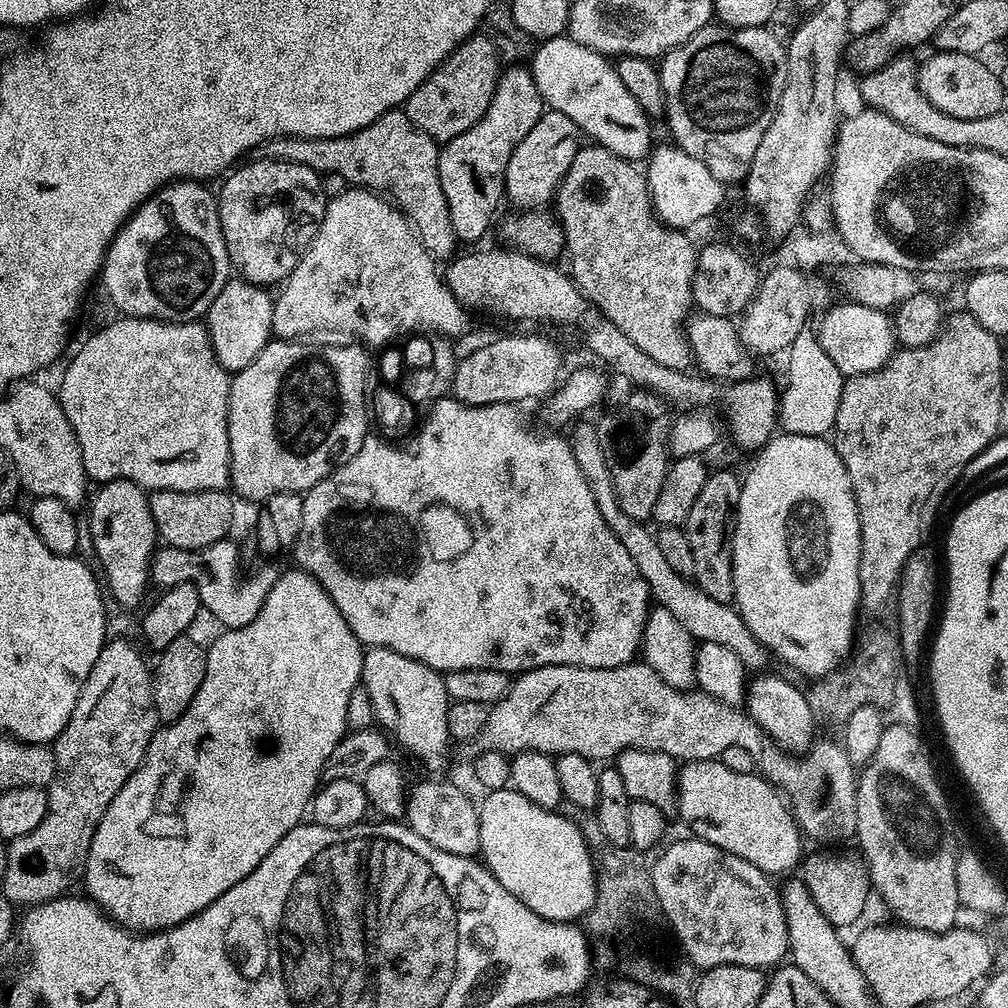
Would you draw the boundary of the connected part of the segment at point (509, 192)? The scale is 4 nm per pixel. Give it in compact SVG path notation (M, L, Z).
M545 110L534 122L530 134L518 142L514 154L510 154L510 162L506 166L504 190L507 199L516 204L520 210L536 210L545 207L560 189L560 179L570 170L570 162L574 162L574 154L582 147L580 128L566 118L566 114Z

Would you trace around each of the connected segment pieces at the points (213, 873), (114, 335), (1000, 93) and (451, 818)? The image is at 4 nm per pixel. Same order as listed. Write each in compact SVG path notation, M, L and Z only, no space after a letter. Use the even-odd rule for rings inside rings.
M281 571L277 575L270 594L266 594L266 602L262 602L262 610L258 610L258 616L252 622L241 628L221 631L221 636L212 645L207 645L206 678L202 678L202 686L198 686L198 694L194 694L194 702L190 702L188 709L173 724L157 727L144 761L134 774L130 774L130 778L126 778L126 786L114 794L114 802L106 806L106 814L102 814L102 822L98 822L98 830L94 830L94 842L90 842L90 854L86 858L82 877L83 891L105 916L137 934L163 932L165 928L186 922L226 894L230 886L249 876L262 858L266 858L266 854L270 854L270 850L274 850L274 846L278 846L278 842L282 842L282 838L286 838L286 834L290 834L290 830L297 828L305 819L312 796L322 783L326 758L334 754L334 746L338 746L348 732L346 706L350 706L350 694L361 687L365 649L350 626L346 626L346 618L342 618L338 606L334 606L324 587L309 572L295 571Z
M137 316L116 318L113 324L100 328L76 353L64 372L58 387L58 399L82 450L84 471L89 481L132 480L145 490L178 490L179 492L218 492L229 487L230 438L228 437L228 395L230 394L230 373L218 362L216 351L208 337L203 323L189 322L172 324L169 320L143 320Z
M933 51L933 56L925 64L919 65L916 73L916 85L918 90L942 114L950 114L950 118L966 118L977 120L978 118L990 118L994 114L1005 111L1004 96L1006 89L1002 86L999 75L991 72L980 61L979 55L971 56L965 52L941 52Z
M428 778L421 784L414 783L407 793L406 823L430 846L446 850L446 854L475 857L480 851L480 813L477 805L456 784L447 784L440 778Z

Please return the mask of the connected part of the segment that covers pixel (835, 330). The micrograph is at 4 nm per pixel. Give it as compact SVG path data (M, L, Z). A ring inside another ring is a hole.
M851 302L843 303L837 308L829 307L823 313L823 315L825 314L824 321L821 322L820 328L818 327L818 337L822 349L830 356L834 365L838 366L838 370L845 378L861 376L878 370L898 348L898 337L889 313L871 309L870 306Z

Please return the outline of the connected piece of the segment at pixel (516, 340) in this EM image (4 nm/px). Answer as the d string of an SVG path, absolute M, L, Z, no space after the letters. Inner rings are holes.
M500 336L481 348L476 348L450 376L450 392L464 404L516 404L531 396L547 398L562 380L560 374L560 348L544 336Z

